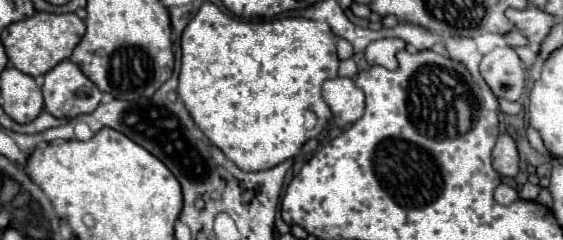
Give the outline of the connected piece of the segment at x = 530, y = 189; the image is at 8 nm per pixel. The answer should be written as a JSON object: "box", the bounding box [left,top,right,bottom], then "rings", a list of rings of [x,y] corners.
{"box":[519,179,547,201],"rings":[[[541,179],[541,181],[539,181],[539,185],[525,183],[519,195],[521,195],[521,199],[531,199],[531,201],[535,201],[535,199],[537,199],[537,195],[539,195],[539,191],[541,191],[543,187],[547,187],[547,179]]]}

